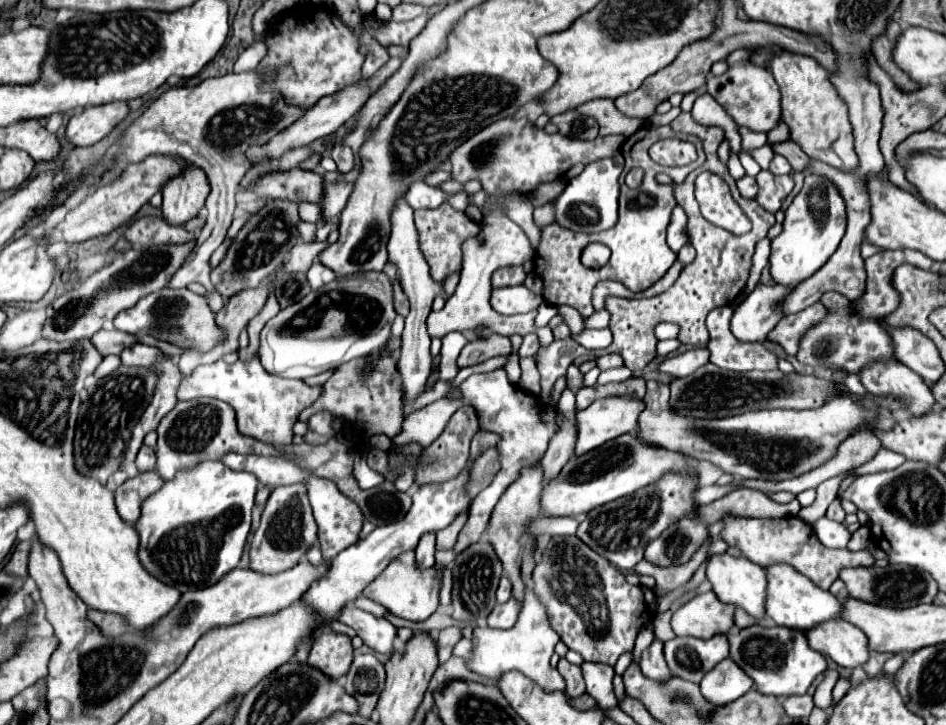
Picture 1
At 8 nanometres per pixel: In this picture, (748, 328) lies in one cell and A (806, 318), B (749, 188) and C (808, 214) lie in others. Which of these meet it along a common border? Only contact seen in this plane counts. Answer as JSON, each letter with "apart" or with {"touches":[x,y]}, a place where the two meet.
{"A":{"touches":[774,327]},"B":"apart","C":{"touches":[782,286]}}

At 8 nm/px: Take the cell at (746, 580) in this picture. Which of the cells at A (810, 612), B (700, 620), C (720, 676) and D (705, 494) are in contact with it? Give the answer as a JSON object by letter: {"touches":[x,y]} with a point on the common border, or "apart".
{"A":{"touches":[765,594]},"B":{"touches":[721,599]},"C":"apart","D":"apart"}

